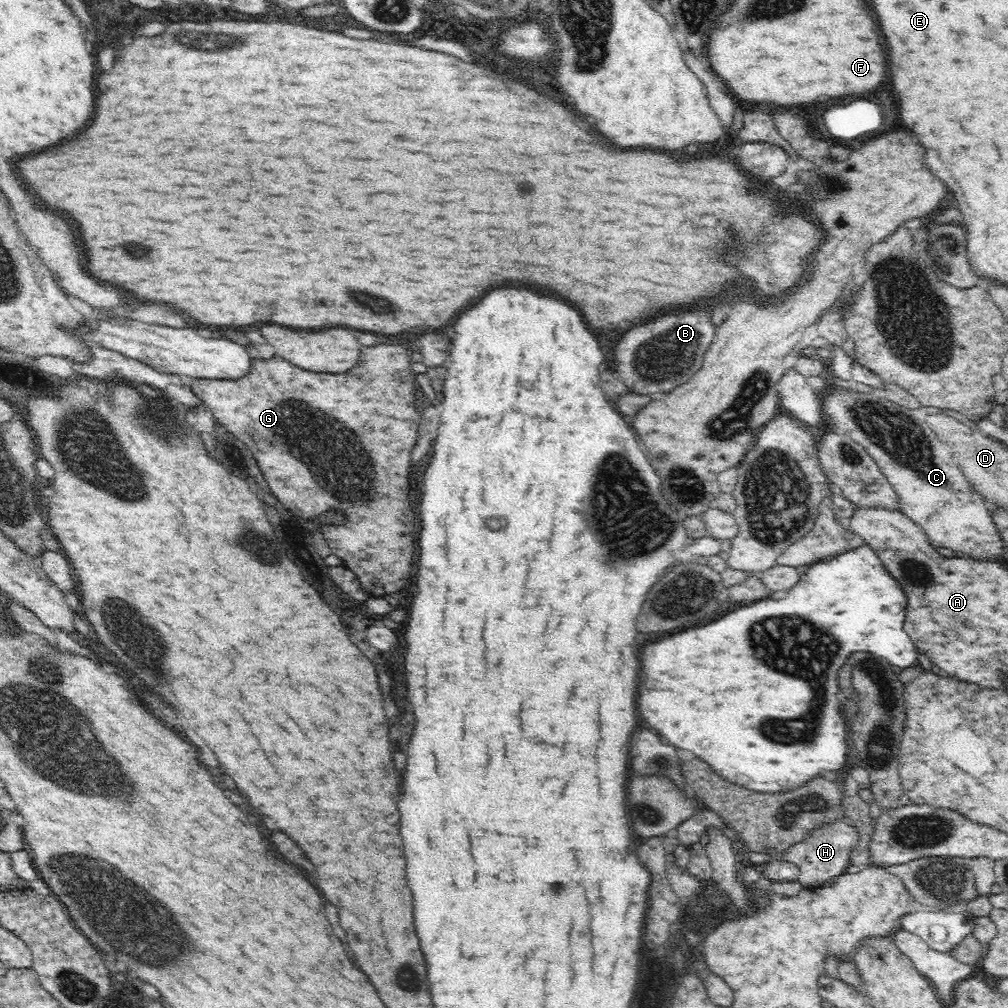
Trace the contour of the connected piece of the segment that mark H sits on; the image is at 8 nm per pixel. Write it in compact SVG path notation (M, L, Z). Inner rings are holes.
M836 820L832 823L824 823L812 829L805 839L788 846L784 851L786 859L800 867L799 884L804 891L825 888L834 880L844 874L846 867L851 862L852 847L858 842L857 830L846 820Z

